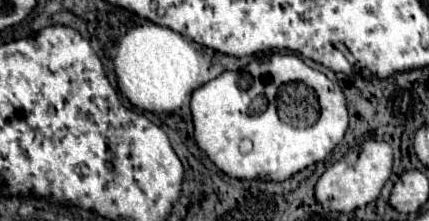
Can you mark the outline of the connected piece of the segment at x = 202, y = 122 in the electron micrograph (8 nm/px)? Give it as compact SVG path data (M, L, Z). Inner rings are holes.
M291 54L253 60L245 70L223 72L213 78L193 92L191 114L195 140L219 170L231 178L251 180L267 176L279 182L323 160L343 140L349 122L341 88L323 72L309 68ZM261 94L267 98L267 104L253 106L253 100ZM241 140L251 140L253 148L241 152Z

